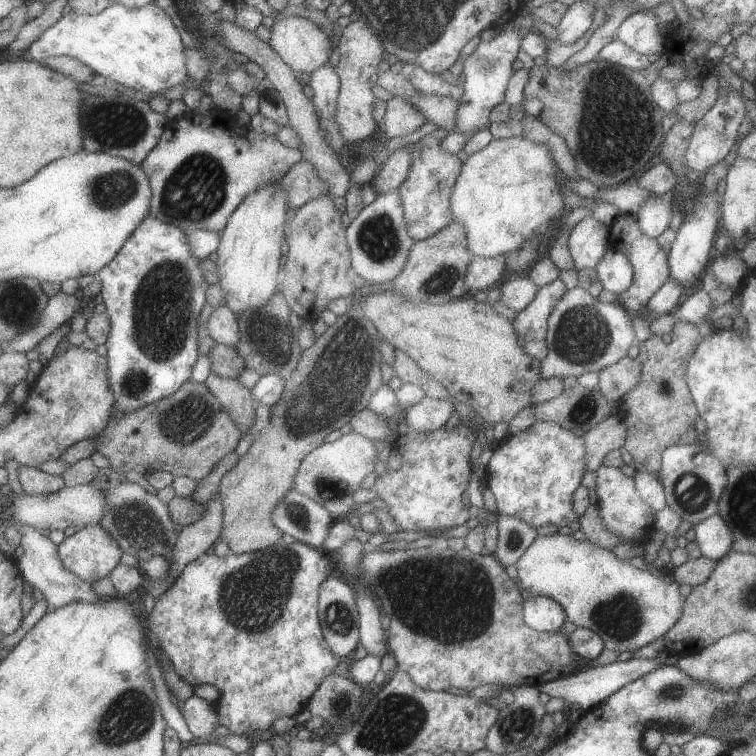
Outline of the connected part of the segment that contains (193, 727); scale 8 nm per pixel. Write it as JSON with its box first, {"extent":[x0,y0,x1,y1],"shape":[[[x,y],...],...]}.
{"extent":[181,695,220,741],"shape":[[[195,695],[184,701],[181,713],[194,739],[201,738],[204,741],[210,738],[220,724],[216,705],[208,704]]]}

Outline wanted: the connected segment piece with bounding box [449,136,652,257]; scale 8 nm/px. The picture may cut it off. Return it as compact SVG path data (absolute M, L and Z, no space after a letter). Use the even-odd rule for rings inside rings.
M511 136L491 140L483 150L470 154L462 163L451 190L449 210L453 220L465 228L467 252L477 257L495 257L519 250L533 234L546 235L544 239L547 240L553 232L552 221L563 219L564 188L587 202L608 202L623 215L635 216L645 203L644 199L652 196L648 190L639 188L633 179L614 187L598 188L585 178L569 178L555 164L545 144Z

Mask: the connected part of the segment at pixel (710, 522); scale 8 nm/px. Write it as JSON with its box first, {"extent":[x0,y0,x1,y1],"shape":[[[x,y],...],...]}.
{"extent":[693,514,733,561],"shape":[[[715,514],[704,518],[693,527],[695,531],[696,544],[701,557],[707,557],[718,561],[727,553],[731,552],[733,546],[733,536],[723,519]]]}

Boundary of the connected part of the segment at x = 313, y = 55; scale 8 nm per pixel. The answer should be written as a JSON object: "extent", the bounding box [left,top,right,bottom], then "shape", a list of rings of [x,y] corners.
{"extent":[269,15,332,73],"shape":[[[301,15],[274,21],[270,27],[269,46],[296,73],[313,72],[327,64],[332,50],[327,34],[319,28],[320,24]]]}

